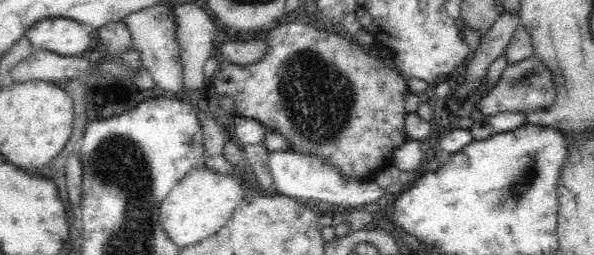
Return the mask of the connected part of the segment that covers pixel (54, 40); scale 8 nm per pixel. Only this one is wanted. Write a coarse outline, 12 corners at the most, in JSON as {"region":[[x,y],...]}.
{"region":[[52,17],[30,25],[24,35],[33,50],[80,56],[91,27]]}

